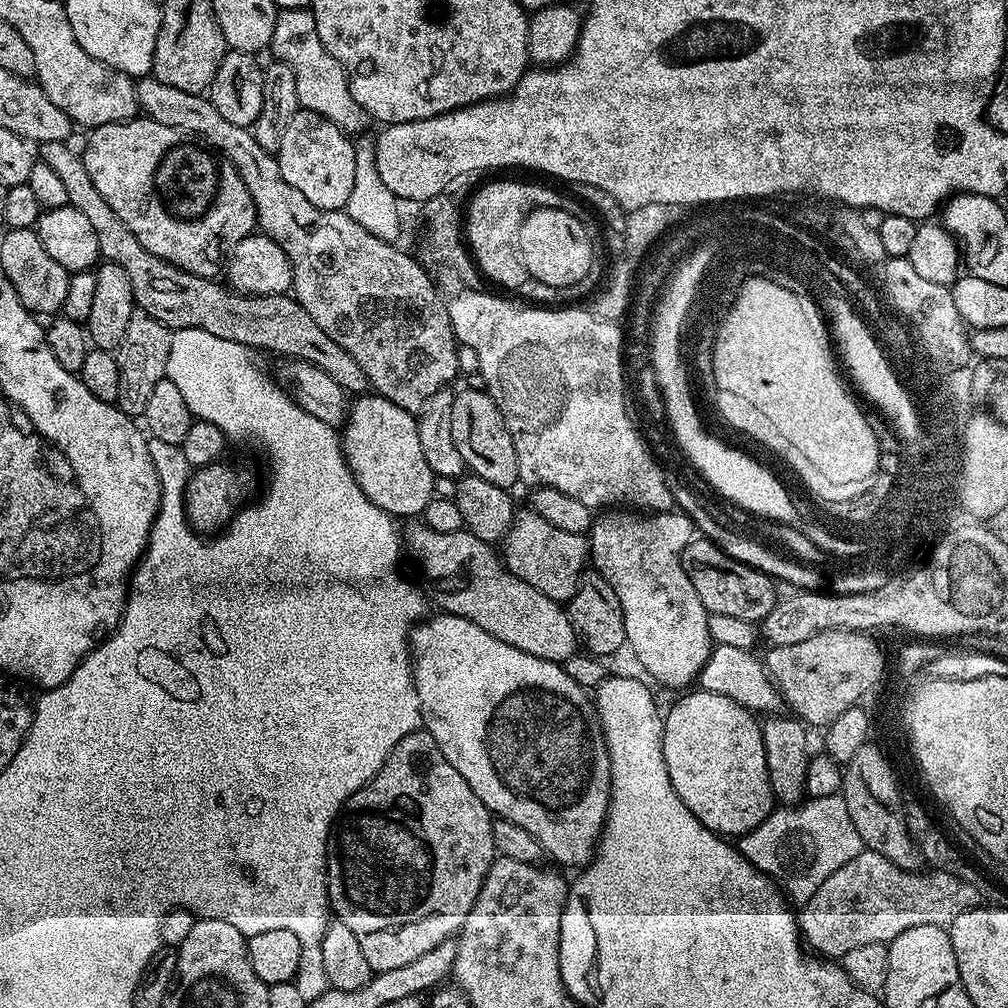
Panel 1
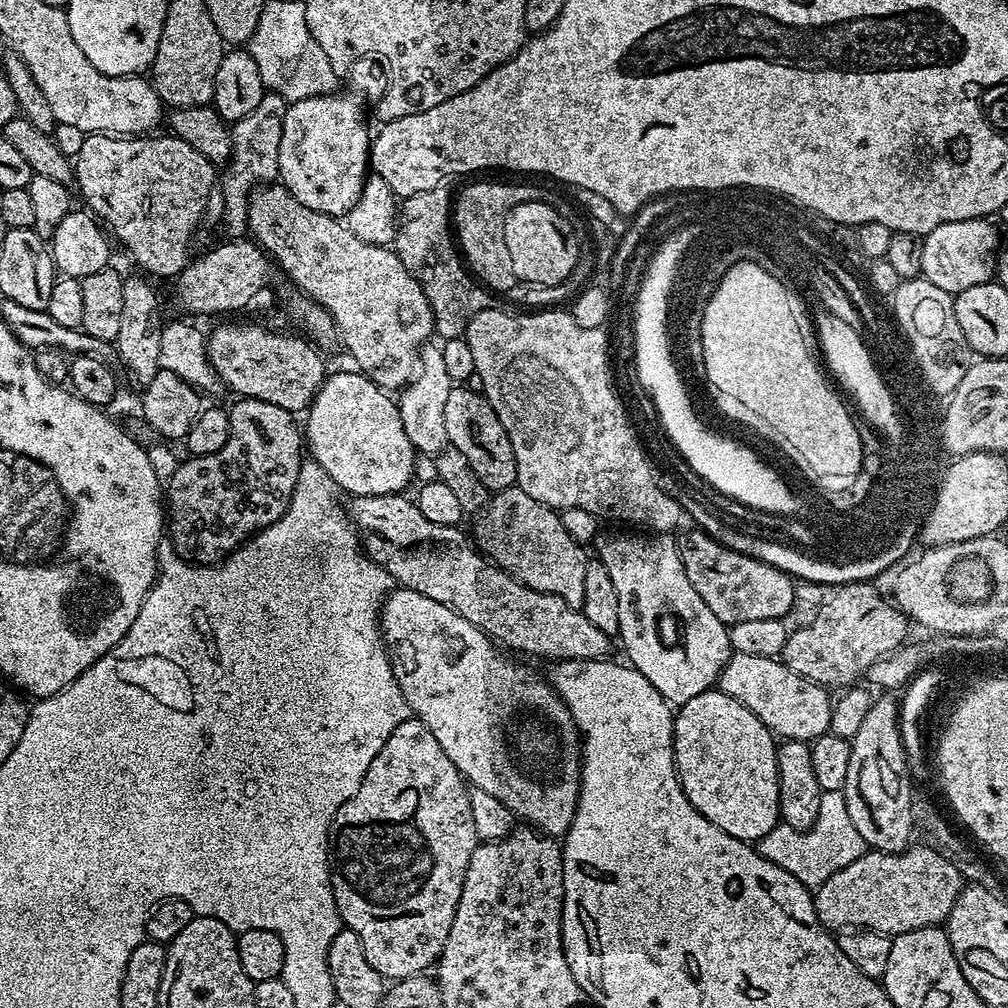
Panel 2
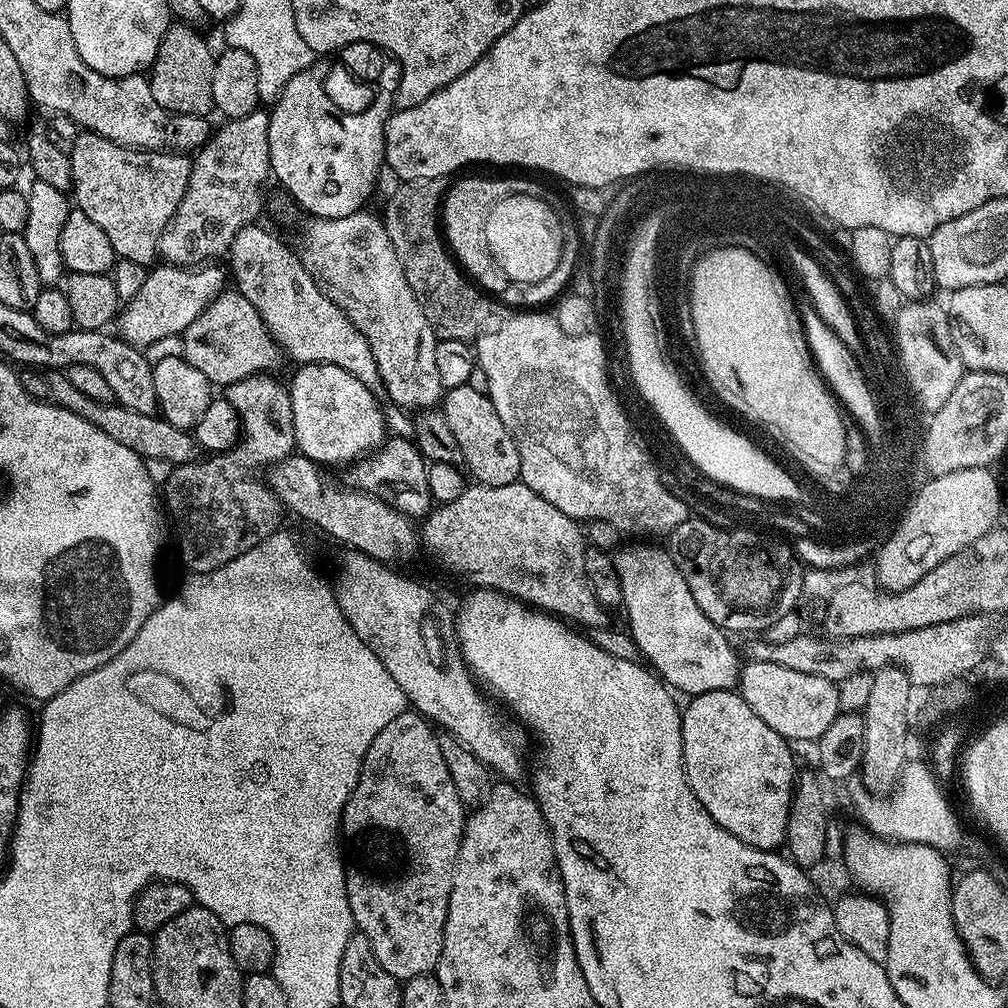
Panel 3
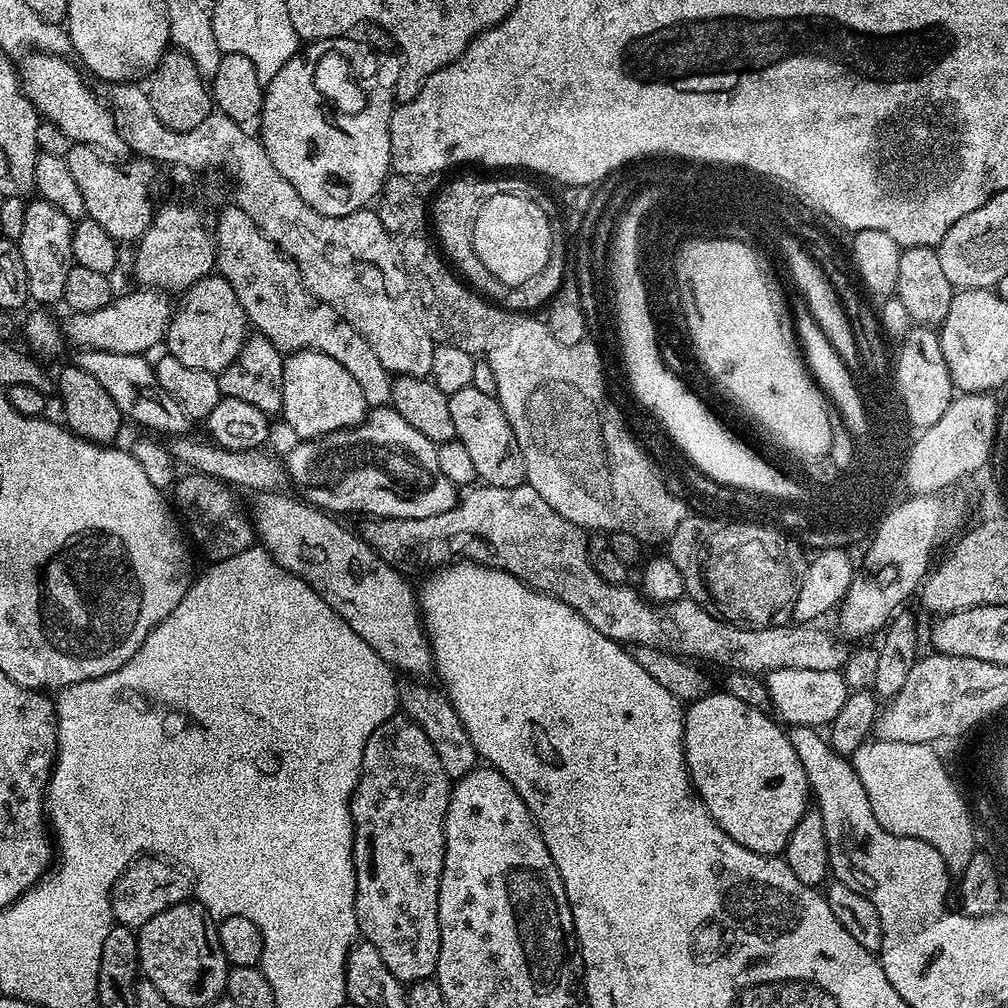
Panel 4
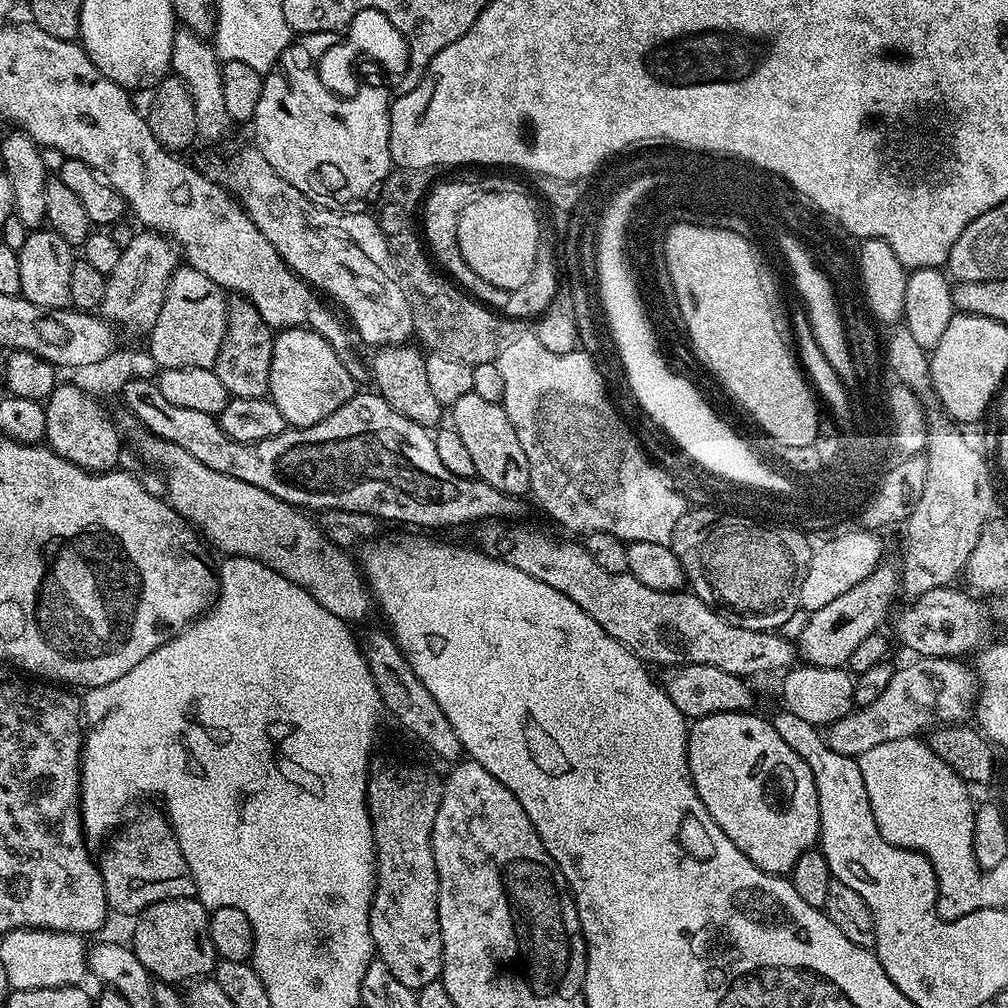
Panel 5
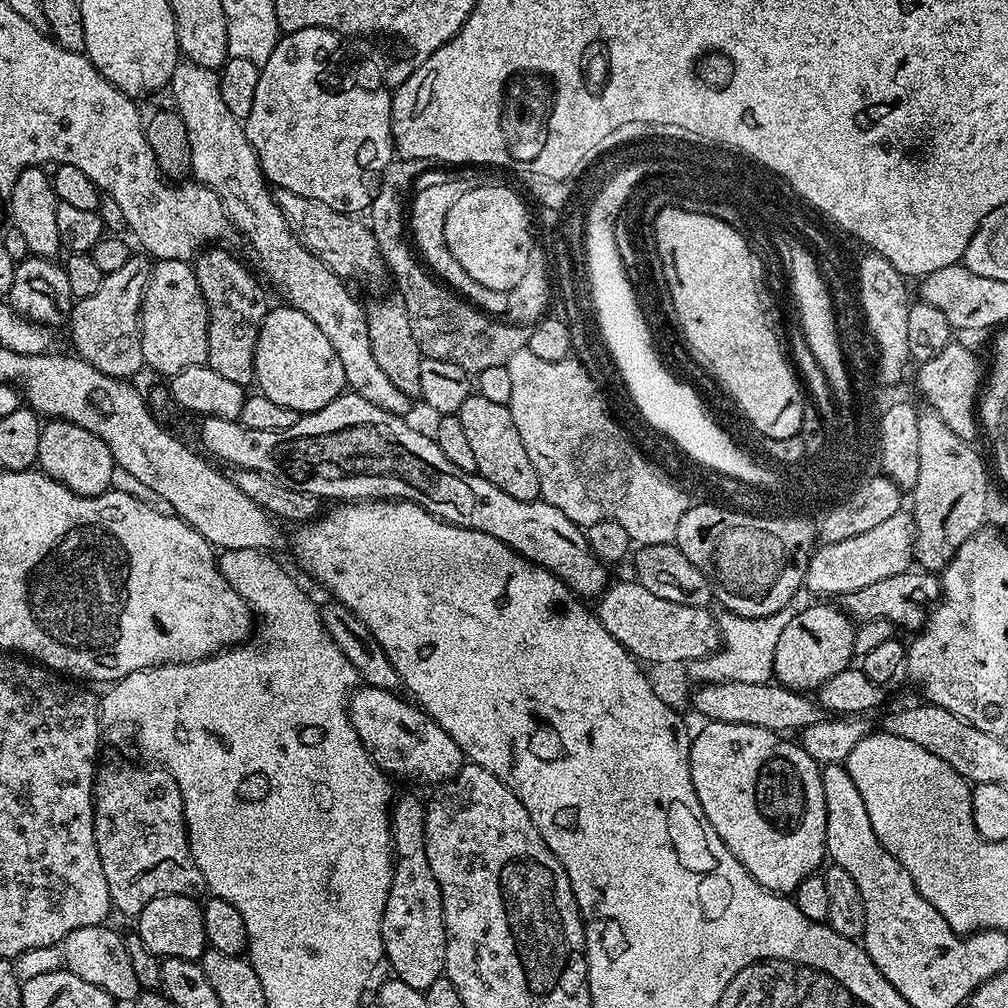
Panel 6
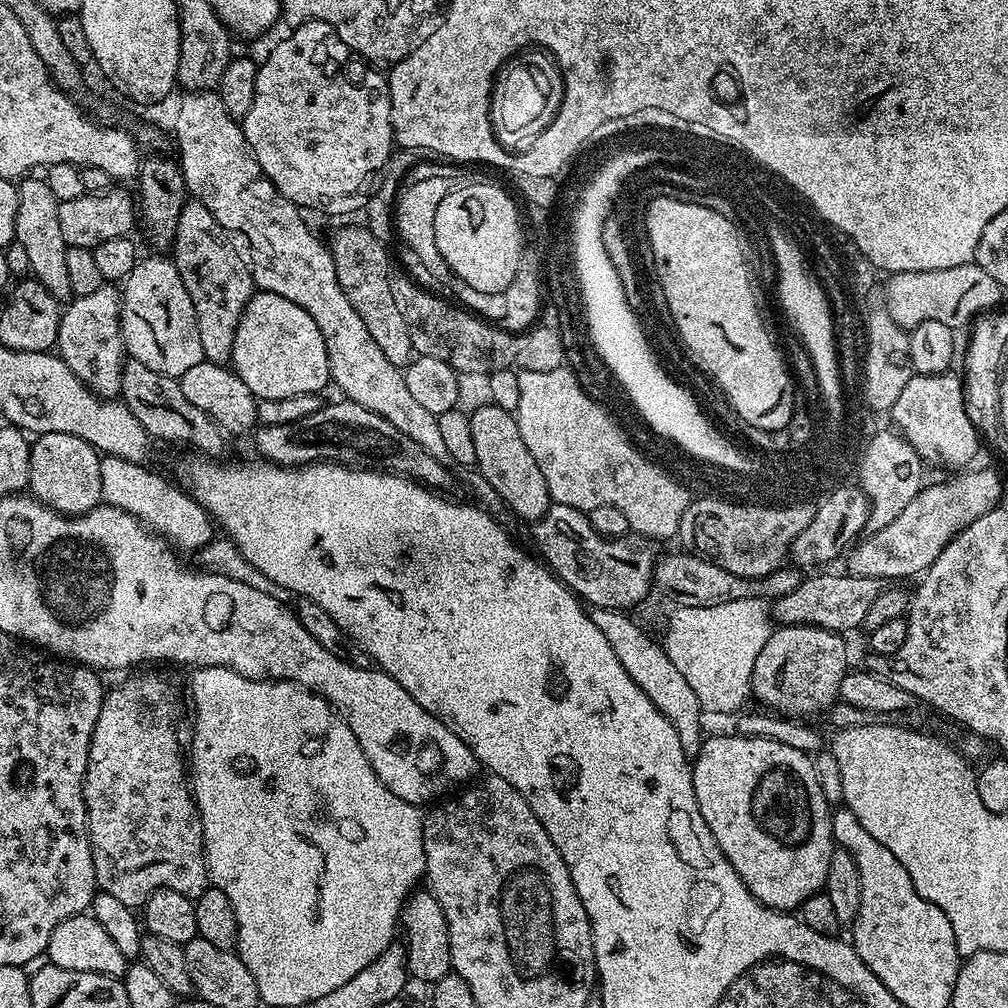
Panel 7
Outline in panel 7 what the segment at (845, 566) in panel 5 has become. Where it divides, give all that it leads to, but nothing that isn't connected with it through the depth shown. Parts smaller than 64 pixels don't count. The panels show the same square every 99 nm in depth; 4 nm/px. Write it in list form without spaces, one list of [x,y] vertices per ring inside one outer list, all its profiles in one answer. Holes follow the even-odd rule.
[[[975,468],[953,475],[956,477],[945,484],[929,483],[921,488],[914,502],[910,502],[894,522],[865,535],[847,549],[847,571],[854,576],[873,576],[885,582],[900,582],[903,576],[916,578],[927,572],[934,558],[942,554],[944,547],[962,529],[1001,503],[999,474],[988,468]]]

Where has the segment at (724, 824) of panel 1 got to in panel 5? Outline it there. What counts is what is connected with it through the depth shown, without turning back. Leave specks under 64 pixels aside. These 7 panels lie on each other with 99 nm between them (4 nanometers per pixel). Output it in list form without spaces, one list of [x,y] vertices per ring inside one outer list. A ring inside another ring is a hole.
[[[752,710],[723,712],[722,714],[703,716],[700,720],[695,721],[688,729],[688,765],[692,781],[698,790],[698,798],[702,798],[702,806],[706,806],[710,818],[714,818],[714,822],[720,827],[722,834],[726,834],[726,838],[730,838],[730,842],[734,842],[734,846],[738,846],[738,850],[742,850],[742,854],[746,854],[746,858],[750,858],[750,862],[754,862],[754,866],[758,866],[764,872],[788,874],[791,873],[794,862],[798,862],[798,858],[802,858],[804,852],[813,851],[820,839],[820,811],[818,810],[816,779],[814,774],[810,774],[810,766],[806,766],[803,758],[794,750],[790,750],[790,746],[786,746],[786,742],[782,742],[782,738],[778,738],[778,730],[774,730],[771,719],[764,717],[763,720],[754,713],[755,711]]]

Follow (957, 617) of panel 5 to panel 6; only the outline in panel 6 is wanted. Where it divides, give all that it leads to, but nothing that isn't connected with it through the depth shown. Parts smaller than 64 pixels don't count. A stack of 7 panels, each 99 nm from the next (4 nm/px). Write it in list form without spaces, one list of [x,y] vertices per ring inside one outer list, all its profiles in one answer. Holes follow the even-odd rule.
[[[909,570],[902,574],[894,574],[894,578],[882,578],[882,582],[870,582],[870,586],[862,586],[860,590],[846,594],[842,598],[842,608],[856,622],[888,620],[900,630],[919,630],[924,627],[930,609],[939,599],[939,575],[931,571]]]

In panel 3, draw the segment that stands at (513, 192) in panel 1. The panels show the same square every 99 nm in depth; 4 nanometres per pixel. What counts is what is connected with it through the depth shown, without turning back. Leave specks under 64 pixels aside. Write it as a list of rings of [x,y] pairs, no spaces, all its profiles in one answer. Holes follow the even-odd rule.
[[[512,174],[505,180],[487,180],[484,176],[468,176],[456,185],[449,187],[442,201],[442,235],[455,261],[466,273],[469,280],[475,282],[485,293],[502,294],[510,283],[506,274],[496,265],[486,242],[486,218],[490,210],[502,198],[507,196],[533,196],[539,200],[548,200],[548,188],[536,180],[523,180],[523,175]]]

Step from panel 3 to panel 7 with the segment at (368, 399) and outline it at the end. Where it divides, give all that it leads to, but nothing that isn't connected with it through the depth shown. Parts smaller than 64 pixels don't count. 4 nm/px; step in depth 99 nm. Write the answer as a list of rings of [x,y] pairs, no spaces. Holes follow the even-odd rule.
[[[257,291],[252,296],[238,324],[230,367],[238,378],[242,378],[242,382],[246,382],[257,401],[294,398],[298,394],[311,392],[320,394],[330,384],[330,362],[322,330],[318,330],[318,322],[314,322],[314,318],[310,318],[302,306],[294,306],[290,298],[282,298],[282,294],[273,292]]]

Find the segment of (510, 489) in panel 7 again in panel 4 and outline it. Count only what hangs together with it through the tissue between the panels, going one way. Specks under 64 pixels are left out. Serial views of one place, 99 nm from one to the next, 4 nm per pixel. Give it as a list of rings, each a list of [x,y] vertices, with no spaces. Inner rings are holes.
[[[468,387],[449,396],[448,405],[456,439],[462,442],[462,446],[466,446],[477,477],[490,488],[513,488],[525,483],[522,450],[518,450],[518,438],[514,438],[514,430],[500,401]]]

